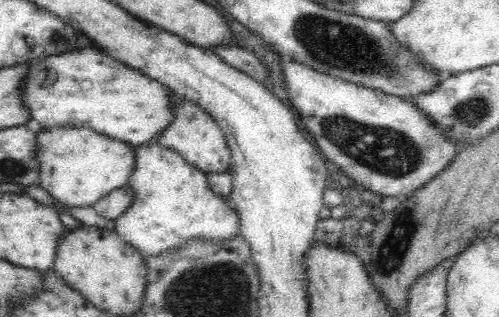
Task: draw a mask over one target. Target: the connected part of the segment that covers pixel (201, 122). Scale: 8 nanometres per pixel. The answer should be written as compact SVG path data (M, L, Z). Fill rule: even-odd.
M172 94L171 111L173 118L165 128L157 134L157 143L165 149L171 149L191 163L195 168L205 172L225 172L231 166L231 153L225 140L223 131L215 122L215 119L204 111L198 104L186 100L183 97L177 97Z

